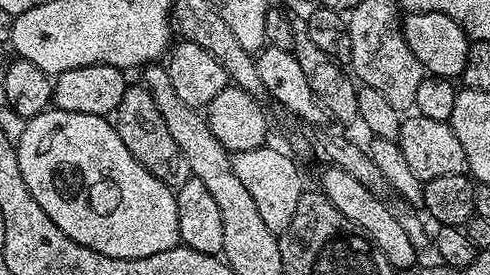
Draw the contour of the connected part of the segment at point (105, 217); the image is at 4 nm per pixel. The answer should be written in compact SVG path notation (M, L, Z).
M55 109L33 115L27 120L25 132L22 133L19 142L16 143L16 156L18 157L18 165L22 169L22 177L30 189L34 201L38 201L38 205L42 205L42 209L46 209L50 221L54 221L54 225L58 225L58 229L62 229L62 233L66 233L66 237L78 241L83 247L89 247L98 253L118 257L119 259L145 259L177 246L180 238L180 210L176 207L173 188L168 187L158 177L154 177L132 156L130 149L126 149L122 137L118 137L115 126L105 116L70 113L69 111L57 111Z

